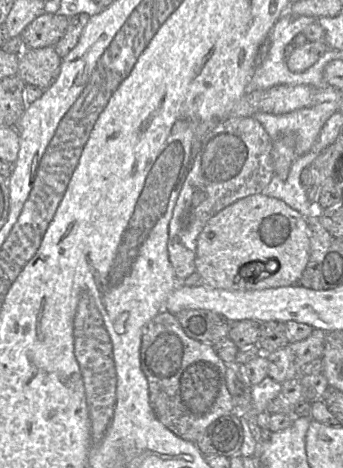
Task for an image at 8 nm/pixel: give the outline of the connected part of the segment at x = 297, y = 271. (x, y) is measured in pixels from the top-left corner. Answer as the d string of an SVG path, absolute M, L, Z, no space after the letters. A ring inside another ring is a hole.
M262 193L249 195L226 206L208 220L197 238L195 266L201 283L209 287L256 291L298 284L310 255L306 219L285 202Z

